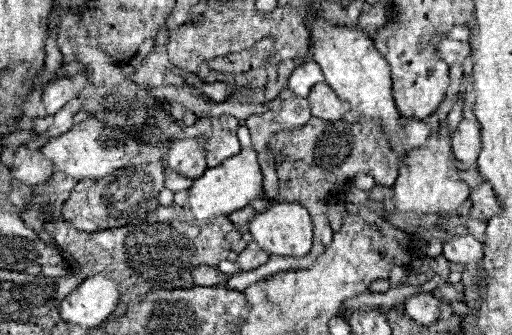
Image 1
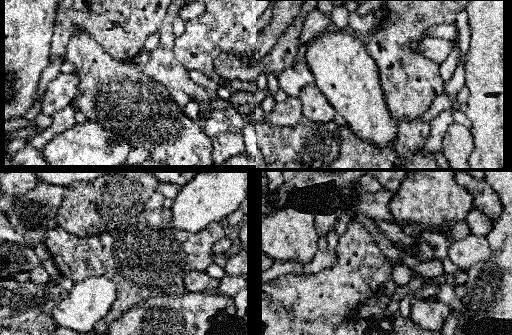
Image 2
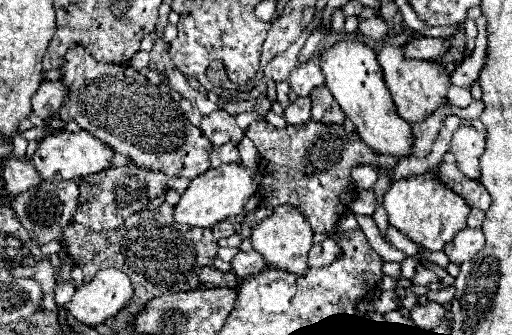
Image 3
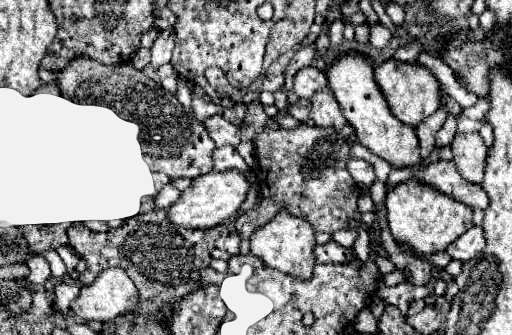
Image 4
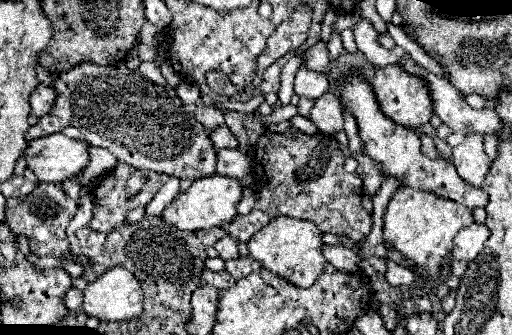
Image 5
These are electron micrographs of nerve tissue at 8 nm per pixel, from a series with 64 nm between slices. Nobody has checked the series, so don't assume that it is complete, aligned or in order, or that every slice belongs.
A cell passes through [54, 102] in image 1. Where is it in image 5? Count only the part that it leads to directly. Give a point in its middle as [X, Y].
[43, 99]

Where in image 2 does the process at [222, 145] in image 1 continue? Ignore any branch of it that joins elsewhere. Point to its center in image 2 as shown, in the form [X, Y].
[226, 146]

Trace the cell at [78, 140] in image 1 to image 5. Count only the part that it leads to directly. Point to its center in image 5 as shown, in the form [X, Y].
[55, 158]

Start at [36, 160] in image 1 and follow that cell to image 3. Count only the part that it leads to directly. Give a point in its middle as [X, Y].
[19, 176]

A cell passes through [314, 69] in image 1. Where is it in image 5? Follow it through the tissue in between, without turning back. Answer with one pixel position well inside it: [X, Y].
[309, 84]

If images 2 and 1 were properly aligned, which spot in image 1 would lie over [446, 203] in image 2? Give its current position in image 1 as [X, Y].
[441, 199]

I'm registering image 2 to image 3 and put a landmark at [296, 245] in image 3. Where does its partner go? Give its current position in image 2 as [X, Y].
[301, 249]

